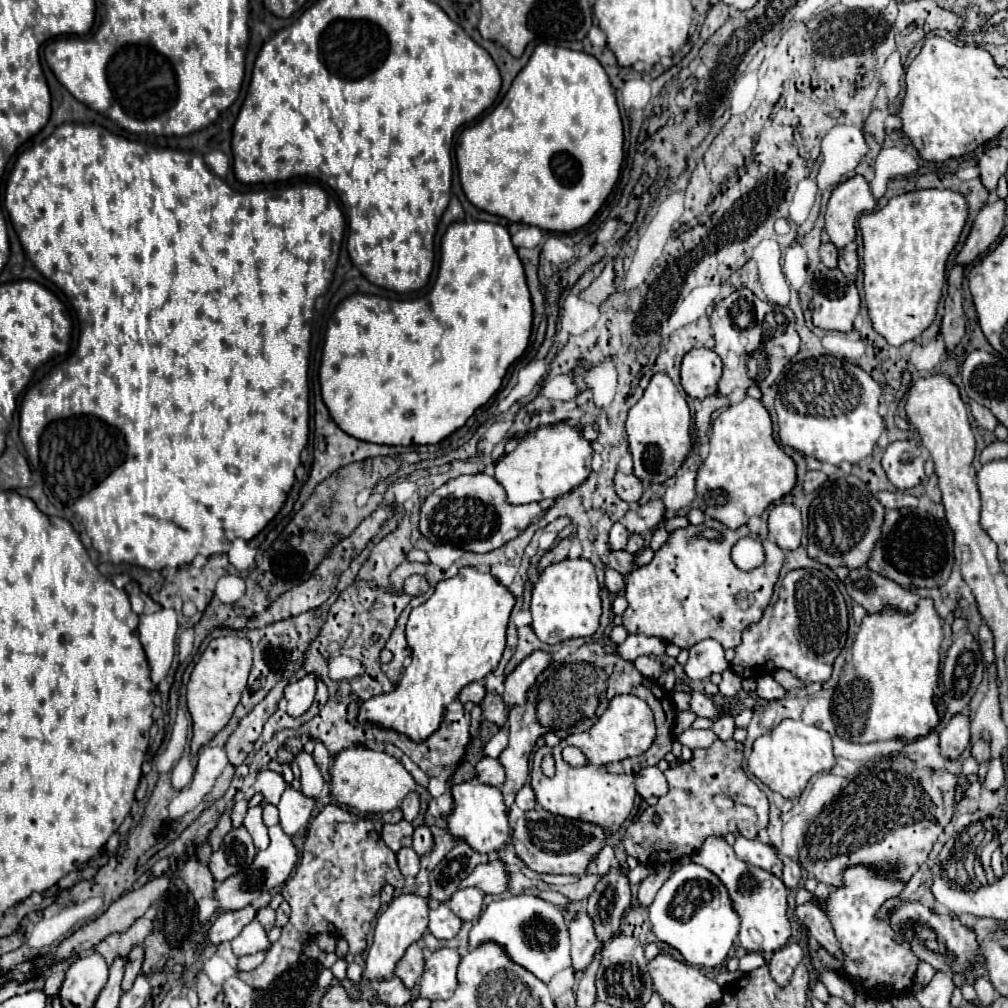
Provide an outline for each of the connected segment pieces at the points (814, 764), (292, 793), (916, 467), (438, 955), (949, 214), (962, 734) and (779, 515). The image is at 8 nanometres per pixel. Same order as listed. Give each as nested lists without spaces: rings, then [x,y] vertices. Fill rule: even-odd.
[[[782,720],[774,730],[754,742],[754,750],[748,758],[748,770],[784,798],[800,798],[808,780],[818,772],[832,770],[834,764],[830,734],[818,726],[808,726],[802,720]]]
[[[288,786],[278,804],[282,830],[288,836],[294,836],[298,830],[308,826],[312,810],[314,810],[314,798],[306,798],[302,792]]]
[[[910,440],[892,442],[884,456],[882,456],[882,468],[888,476],[888,480],[898,490],[908,490],[926,480],[924,474],[924,450]]]
[[[440,948],[436,952],[430,952],[426,958],[426,968],[422,974],[422,982],[420,982],[420,996],[428,998],[428,1000],[446,1000],[454,994],[458,980],[456,980],[456,970],[458,970],[458,962],[460,962],[460,954],[456,950],[450,948]]]
[[[914,190],[892,198],[884,208],[862,214],[858,226],[864,242],[864,292],[868,316],[874,330],[886,338],[890,346],[902,346],[916,340],[936,318],[936,308],[946,282],[946,262],[956,248],[960,234],[968,222],[966,198],[952,190]]]
[[[954,714],[948,718],[940,730],[940,748],[942,756],[956,760],[970,744],[970,716]]]
[[[778,502],[772,506],[768,516],[768,528],[770,528],[770,540],[774,540],[784,552],[796,550],[802,540],[802,518],[796,506]]]

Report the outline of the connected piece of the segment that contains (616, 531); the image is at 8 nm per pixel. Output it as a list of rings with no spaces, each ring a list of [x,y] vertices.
[[[614,524],[610,530],[610,548],[612,550],[626,550],[630,532],[622,524]]]

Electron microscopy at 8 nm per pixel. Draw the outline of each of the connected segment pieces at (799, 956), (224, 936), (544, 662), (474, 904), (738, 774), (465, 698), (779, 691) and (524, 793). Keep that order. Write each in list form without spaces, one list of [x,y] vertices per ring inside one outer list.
[[[786,944],[778,950],[778,956],[770,960],[770,974],[778,986],[786,986],[796,970],[796,966],[804,960],[804,948],[800,944]]]
[[[246,906],[246,910],[230,910],[226,914],[220,914],[208,930],[208,942],[218,946],[226,940],[234,940],[242,932],[242,928],[256,918],[256,914],[258,908],[254,906]]]
[[[532,652],[504,682],[504,694],[508,706],[524,704],[526,702],[526,690],[534,684],[536,676],[550,664],[550,654],[546,652]]]
[[[460,888],[452,894],[446,906],[464,922],[474,922],[474,918],[482,912],[482,900],[484,894],[478,888]]]
[[[716,740],[710,748],[696,748],[688,762],[672,764],[664,772],[668,786],[670,786],[668,794],[662,796],[656,806],[648,806],[642,812],[642,816],[628,826],[628,830],[624,834],[626,852],[644,864],[664,864],[664,862],[676,862],[682,856],[692,854],[712,834],[724,836],[726,832],[740,832],[744,838],[756,838],[758,832],[768,826],[768,798],[762,792],[760,792],[760,800],[758,800],[758,796],[750,798],[750,790],[752,790],[752,794],[758,794],[758,792],[754,792],[754,790],[758,790],[758,786],[744,774],[742,766],[740,766],[742,748],[744,746],[736,740],[726,740],[726,742]]]
[[[472,682],[470,686],[466,686],[460,696],[458,696],[458,702],[466,704],[466,702],[474,702],[474,704],[480,704],[486,696],[486,686],[482,682]]]
[[[762,676],[756,680],[756,694],[762,698],[762,700],[778,700],[782,696],[786,696],[786,690],[772,678],[772,676]]]
[[[526,782],[526,786],[522,786],[522,790],[516,794],[516,806],[520,810],[532,810],[536,808],[536,798],[534,798],[534,790],[532,786]]]

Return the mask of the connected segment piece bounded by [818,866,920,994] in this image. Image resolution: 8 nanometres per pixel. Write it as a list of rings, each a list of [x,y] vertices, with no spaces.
[[[866,866],[848,868],[844,872],[844,886],[836,888],[836,892],[828,898],[828,904],[824,906],[824,912],[828,914],[840,948],[844,952],[844,960],[832,958],[824,948],[818,950],[820,960],[832,970],[844,972],[844,976],[848,978],[858,978],[858,984],[864,990],[878,990],[880,986],[886,986],[900,994],[910,992],[912,978],[920,960],[910,952],[906,944],[898,944],[894,940],[894,930],[890,928],[890,914],[886,914],[882,920],[874,918],[884,900],[896,896],[898,892],[902,892],[902,888],[904,882],[900,882],[892,874],[876,876]]]

